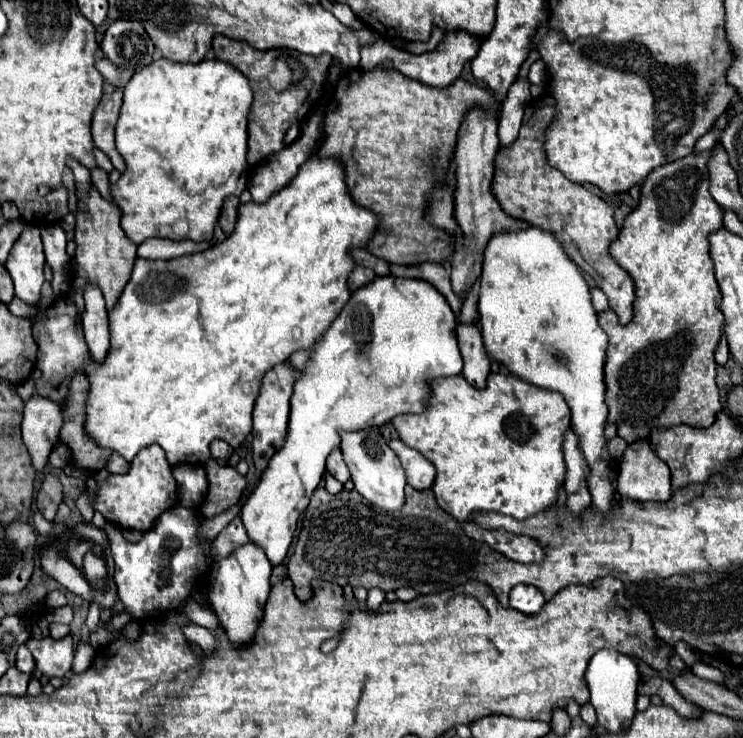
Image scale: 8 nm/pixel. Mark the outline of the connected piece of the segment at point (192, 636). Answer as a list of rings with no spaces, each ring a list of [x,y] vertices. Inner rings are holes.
[[[190,623],[182,628],[186,639],[199,645],[205,652],[212,652],[216,648],[216,643],[213,634],[210,630]]]

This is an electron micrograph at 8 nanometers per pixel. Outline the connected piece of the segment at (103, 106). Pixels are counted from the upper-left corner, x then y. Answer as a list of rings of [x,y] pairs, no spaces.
[[[114,90],[112,94],[102,96],[92,118],[92,138],[94,138],[94,146],[100,148],[110,158],[114,168],[118,172],[124,172],[126,162],[114,144],[114,128],[120,114],[120,106],[122,106],[122,90]]]

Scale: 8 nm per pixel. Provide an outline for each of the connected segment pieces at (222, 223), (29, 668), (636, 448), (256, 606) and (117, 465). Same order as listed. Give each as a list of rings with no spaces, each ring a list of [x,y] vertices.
[[[230,196],[220,212],[220,218],[218,218],[218,226],[224,230],[224,234],[230,234],[234,232],[234,226],[236,226],[236,216],[238,216],[238,206],[240,206],[240,200],[236,196]]]
[[[22,644],[18,648],[18,656],[16,656],[16,664],[14,664],[20,672],[24,674],[32,674],[34,672],[34,658],[30,654],[30,650],[26,648],[26,644]]]
[[[648,440],[628,444],[616,478],[622,498],[638,502],[666,502],[672,496],[670,468],[654,456]]]
[[[254,542],[238,546],[230,556],[212,564],[210,604],[214,606],[230,640],[238,640],[238,644],[242,644],[242,640],[250,640],[250,636],[254,636],[254,628],[258,628],[258,620],[262,620],[262,608],[270,592],[270,572],[272,564]]]
[[[114,452],[114,456],[110,458],[110,464],[106,466],[106,470],[110,470],[112,474],[126,474],[126,470],[128,470],[128,462],[126,462],[120,454]]]

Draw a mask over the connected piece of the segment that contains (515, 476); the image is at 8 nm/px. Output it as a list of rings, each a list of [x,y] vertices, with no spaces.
[[[462,374],[452,378],[438,378],[432,384],[432,398],[428,412],[424,414],[404,414],[392,420],[394,428],[400,434],[400,440],[422,452],[430,462],[436,466],[436,480],[434,480],[434,494],[438,506],[452,514],[464,532],[478,540],[486,542],[490,548],[502,552],[510,560],[522,564],[538,564],[544,560],[542,546],[538,540],[530,536],[508,534],[506,530],[484,530],[472,522],[474,512],[498,512],[506,516],[514,516],[518,520],[526,520],[546,508],[554,506],[558,500],[558,492],[566,478],[566,462],[564,462],[564,436],[570,428],[570,408],[560,392],[542,390],[534,384],[528,384],[512,374],[490,374],[488,384],[484,390],[472,388],[466,384]]]

